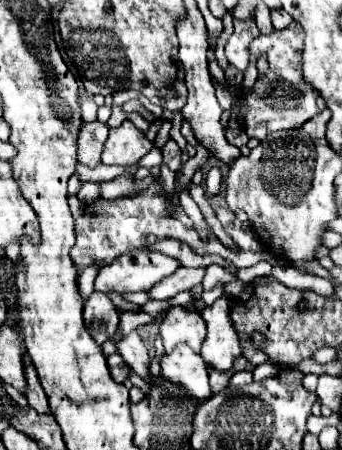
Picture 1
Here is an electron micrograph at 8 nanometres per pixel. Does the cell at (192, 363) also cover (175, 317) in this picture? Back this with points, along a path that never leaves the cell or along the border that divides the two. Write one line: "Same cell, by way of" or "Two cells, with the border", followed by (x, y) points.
Two cells, with the border (164, 353), (170, 354), (170, 352), (174, 350), (176, 346), (179, 345), (188, 345), (195, 353), (200, 353)

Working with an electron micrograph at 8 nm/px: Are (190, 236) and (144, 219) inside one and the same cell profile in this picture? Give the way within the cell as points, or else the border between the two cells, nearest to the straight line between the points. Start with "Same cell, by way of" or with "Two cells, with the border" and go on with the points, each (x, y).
Same cell, by way of (163, 230)

